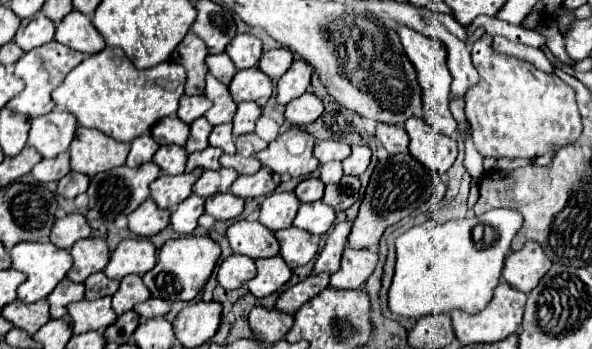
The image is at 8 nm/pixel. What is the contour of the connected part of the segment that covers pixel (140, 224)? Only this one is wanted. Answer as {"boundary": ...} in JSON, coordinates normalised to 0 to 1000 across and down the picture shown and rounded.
{"boundary":[[[248,570],[231,605],[218,616],[218,656],[238,679],[258,679],[275,662],[289,633],[285,599],[269,599],[258,570]]]}

